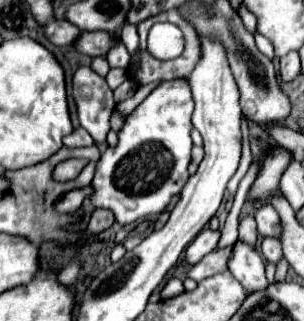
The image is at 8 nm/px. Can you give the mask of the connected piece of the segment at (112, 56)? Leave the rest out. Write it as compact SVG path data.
M117 42L115 48L107 54L107 62L109 62L111 68L123 68L123 70L127 70L129 60L131 60L131 56L129 56L127 48L125 48L123 44L119 44L119 42Z

